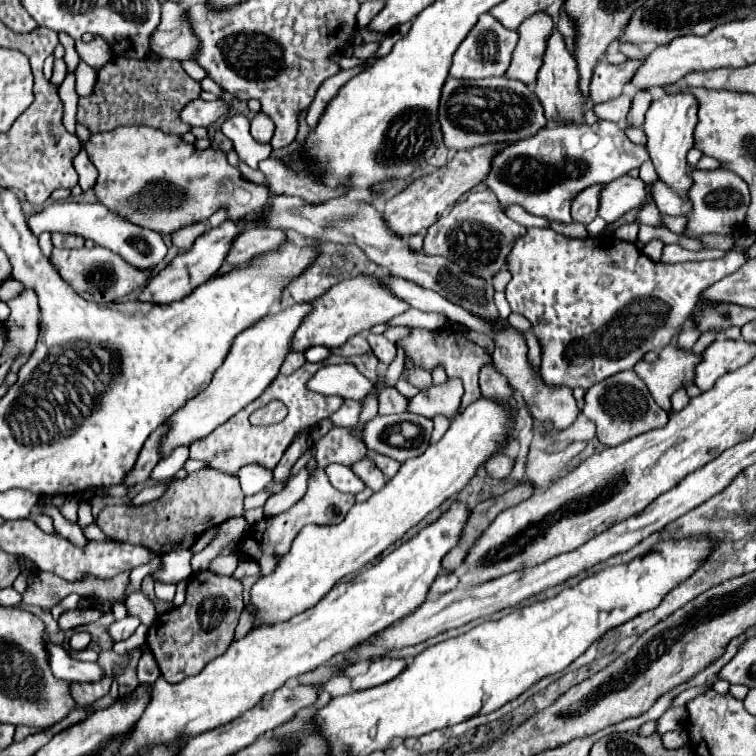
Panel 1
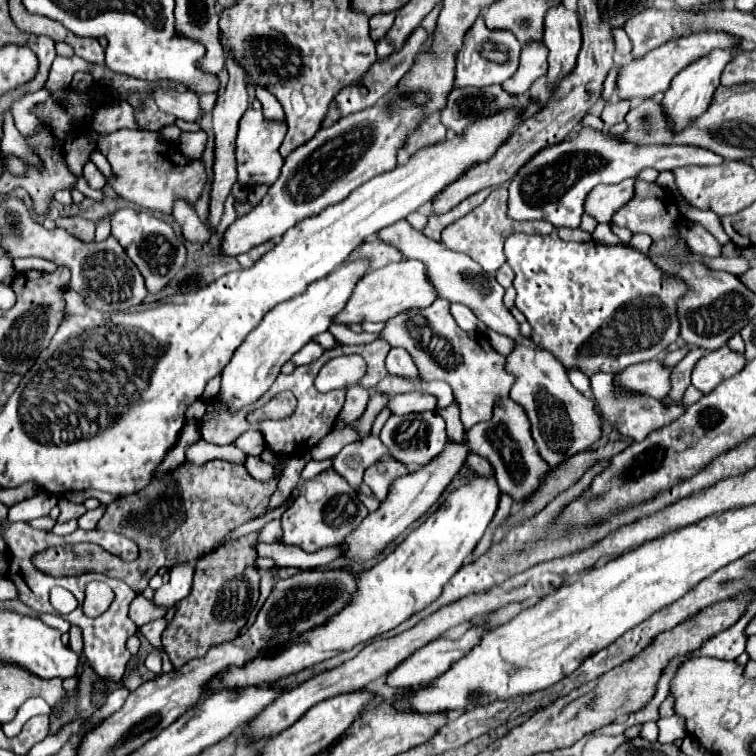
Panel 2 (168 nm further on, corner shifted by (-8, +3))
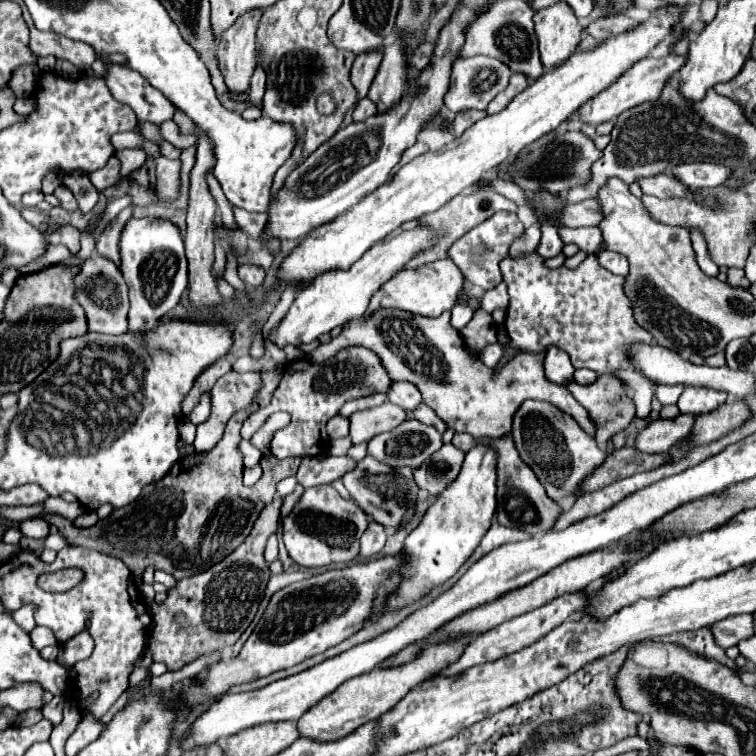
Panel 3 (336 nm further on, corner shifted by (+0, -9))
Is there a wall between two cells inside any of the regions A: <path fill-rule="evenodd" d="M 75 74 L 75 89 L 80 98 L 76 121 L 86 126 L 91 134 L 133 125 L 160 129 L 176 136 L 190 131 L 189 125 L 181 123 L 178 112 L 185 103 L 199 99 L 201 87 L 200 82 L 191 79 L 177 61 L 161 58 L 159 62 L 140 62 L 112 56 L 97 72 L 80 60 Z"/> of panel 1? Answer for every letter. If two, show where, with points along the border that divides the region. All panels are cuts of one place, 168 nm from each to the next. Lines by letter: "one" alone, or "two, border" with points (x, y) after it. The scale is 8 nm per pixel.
A: two, border (97, 72), (93, 92), (79, 97)

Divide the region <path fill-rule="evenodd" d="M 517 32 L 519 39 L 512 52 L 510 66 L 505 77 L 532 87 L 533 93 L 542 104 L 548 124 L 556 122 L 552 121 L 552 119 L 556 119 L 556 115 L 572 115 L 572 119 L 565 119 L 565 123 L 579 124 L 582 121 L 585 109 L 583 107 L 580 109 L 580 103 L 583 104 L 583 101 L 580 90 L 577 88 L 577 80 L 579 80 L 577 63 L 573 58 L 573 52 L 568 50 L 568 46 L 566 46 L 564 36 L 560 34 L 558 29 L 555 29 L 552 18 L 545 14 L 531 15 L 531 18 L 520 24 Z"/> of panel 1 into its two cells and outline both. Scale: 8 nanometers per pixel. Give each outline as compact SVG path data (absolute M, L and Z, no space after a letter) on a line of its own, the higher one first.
M534 14L523 21L517 30L519 39L505 77L532 87L543 63L546 41L554 28L552 18L545 14Z
M554 28L546 41L543 63L538 71L537 80L532 86L533 93L542 104L548 124L556 122L552 121L556 119L556 115L572 115L572 119L565 119L567 124L579 124L582 121L585 109L583 107L580 109L580 103L583 104L583 101L580 90L577 88L577 80L579 80L579 74L573 52L568 50L564 36Z

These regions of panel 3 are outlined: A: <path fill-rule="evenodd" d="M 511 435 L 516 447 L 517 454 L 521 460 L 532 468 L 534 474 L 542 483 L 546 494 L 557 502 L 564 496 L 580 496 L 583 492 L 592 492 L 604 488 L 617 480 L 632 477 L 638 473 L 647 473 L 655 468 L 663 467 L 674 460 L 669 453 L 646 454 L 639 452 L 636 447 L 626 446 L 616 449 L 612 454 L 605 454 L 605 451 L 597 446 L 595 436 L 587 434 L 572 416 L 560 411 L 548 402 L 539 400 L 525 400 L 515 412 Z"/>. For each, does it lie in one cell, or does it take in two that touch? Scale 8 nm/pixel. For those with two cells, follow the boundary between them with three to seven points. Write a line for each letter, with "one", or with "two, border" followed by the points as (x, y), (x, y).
A: two, border (607, 457), (580, 485), (574, 495)

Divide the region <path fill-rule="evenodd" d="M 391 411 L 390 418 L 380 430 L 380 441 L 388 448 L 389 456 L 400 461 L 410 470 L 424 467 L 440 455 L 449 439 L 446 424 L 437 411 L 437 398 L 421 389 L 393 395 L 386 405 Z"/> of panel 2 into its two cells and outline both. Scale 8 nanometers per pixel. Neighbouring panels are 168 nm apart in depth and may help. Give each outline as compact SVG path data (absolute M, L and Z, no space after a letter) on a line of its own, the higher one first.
M421 389L393 395L386 405L391 415L437 411L437 398Z
M427 411L406 415L390 415L380 430L380 441L388 448L389 456L400 461L410 470L424 467L440 455L449 439L446 424L439 411Z

